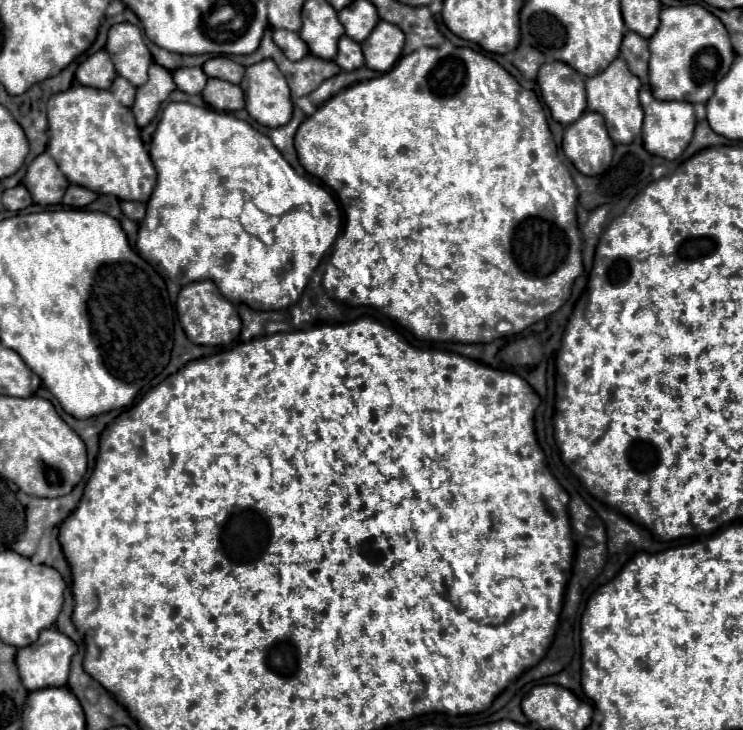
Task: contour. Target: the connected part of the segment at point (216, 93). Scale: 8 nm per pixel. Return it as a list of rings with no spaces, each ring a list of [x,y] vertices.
[[[208,79],[202,97],[216,111],[238,111],[244,107],[244,91],[224,79]]]

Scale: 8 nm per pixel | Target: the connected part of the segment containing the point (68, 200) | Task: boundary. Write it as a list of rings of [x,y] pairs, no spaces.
[[[70,185],[68,191],[66,191],[66,195],[64,195],[64,199],[62,199],[62,203],[68,205],[68,207],[82,209],[82,207],[90,205],[96,197],[98,197],[98,195],[92,193],[90,189],[84,189],[84,187],[80,187],[80,185]]]

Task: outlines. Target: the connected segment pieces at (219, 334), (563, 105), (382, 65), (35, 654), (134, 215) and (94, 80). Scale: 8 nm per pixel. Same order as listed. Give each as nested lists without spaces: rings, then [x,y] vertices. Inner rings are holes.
[[[200,281],[182,287],[176,301],[176,311],[188,339],[196,345],[230,345],[240,335],[240,317],[236,307],[222,297],[212,281]]]
[[[564,61],[544,63],[538,71],[538,85],[544,103],[558,123],[568,125],[586,111],[584,75],[564,65]]]
[[[380,21],[370,37],[362,41],[362,53],[366,65],[374,71],[390,71],[404,47],[404,33],[396,29],[396,25],[388,25],[388,21]]]
[[[48,627],[40,631],[40,637],[36,643],[26,645],[22,649],[18,649],[16,653],[16,665],[20,671],[20,679],[22,685],[28,691],[36,691],[36,689],[44,689],[44,687],[52,687],[52,685],[60,685],[64,687],[68,683],[68,673],[70,673],[70,661],[76,655],[78,645],[64,635],[62,631],[58,631],[56,627]]]
[[[122,201],[122,211],[128,219],[132,221],[142,221],[144,219],[144,213],[146,213],[146,205],[140,203],[140,201]]]
[[[98,51],[90,55],[76,69],[76,81],[80,85],[88,85],[96,89],[110,89],[114,77],[116,77],[116,69],[106,51]]]

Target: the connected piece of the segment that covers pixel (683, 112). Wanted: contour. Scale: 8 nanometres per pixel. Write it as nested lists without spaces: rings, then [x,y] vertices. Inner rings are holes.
[[[642,85],[640,89],[640,105],[644,109],[644,125],[642,125],[642,139],[644,147],[658,157],[664,159],[676,159],[682,155],[682,151],[688,147],[688,143],[694,137],[694,127],[696,127],[696,115],[694,115],[694,105],[688,101],[658,101],[652,95],[650,85]]]

